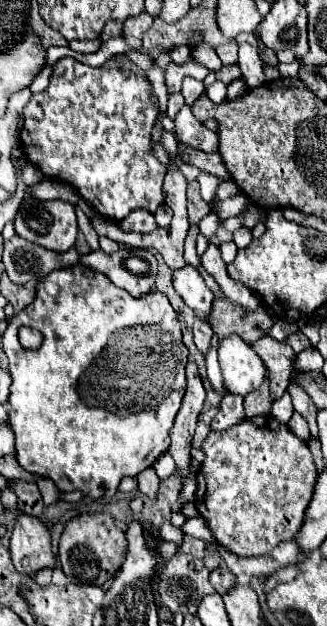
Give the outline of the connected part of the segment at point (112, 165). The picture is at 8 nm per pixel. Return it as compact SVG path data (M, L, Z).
M61 58L59 64L63 72L53 74L47 90L33 94L23 110L23 128L19 138L25 158L47 178L73 186L103 218L119 222L135 208L145 208L153 214L165 202L163 180L167 170L149 148L159 104L145 72L133 62L121 66L105 62L101 68L91 68L73 58Z

